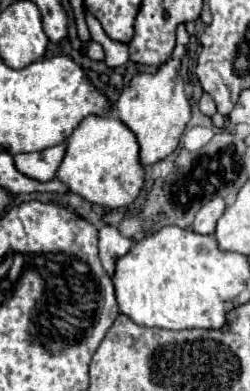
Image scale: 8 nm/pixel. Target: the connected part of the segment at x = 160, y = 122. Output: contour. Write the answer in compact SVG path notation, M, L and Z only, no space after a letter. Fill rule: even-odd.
M185 26L177 28L177 46L173 50L173 56L155 72L155 74L135 74L131 82L121 90L117 98L117 112L125 126L137 136L137 142L141 146L141 164L149 166L157 160L163 160L169 156L177 146L179 138L191 120L191 102L185 94L185 82L181 76L181 60L187 54L189 46L189 34Z

